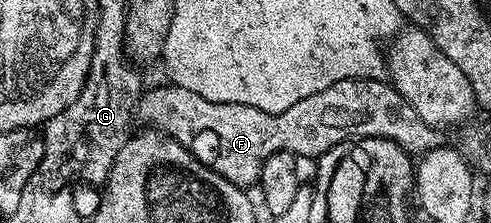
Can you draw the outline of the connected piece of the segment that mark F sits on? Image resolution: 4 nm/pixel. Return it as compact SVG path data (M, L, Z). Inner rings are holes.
M355 77L349 81L339 81L326 91L318 91L314 95L306 95L294 107L281 113L268 113L259 105L239 105L238 103L214 103L210 99L202 99L194 91L186 91L186 87L178 87L171 83L163 83L157 89L143 94L138 106L138 117L145 121L157 133L173 137L186 151L194 154L206 167L210 167L222 179L241 187L255 186L260 179L260 169L264 161L276 152L292 152L297 158L312 157L318 159L326 151L330 151L338 143L351 141L357 137L381 137L398 143L409 155L423 155L429 149L441 144L439 128L427 125L426 122L410 107L410 103L391 84L384 79L361 79Z

